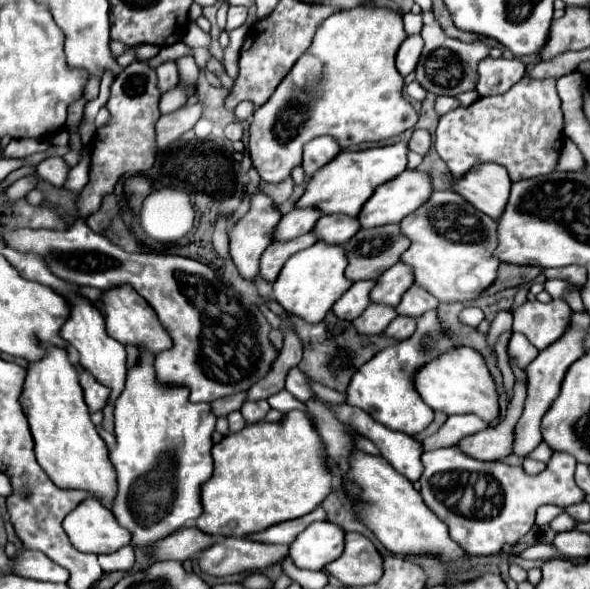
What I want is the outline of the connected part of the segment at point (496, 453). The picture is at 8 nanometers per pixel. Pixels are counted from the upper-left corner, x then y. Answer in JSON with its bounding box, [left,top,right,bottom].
[457,380,525,460]

